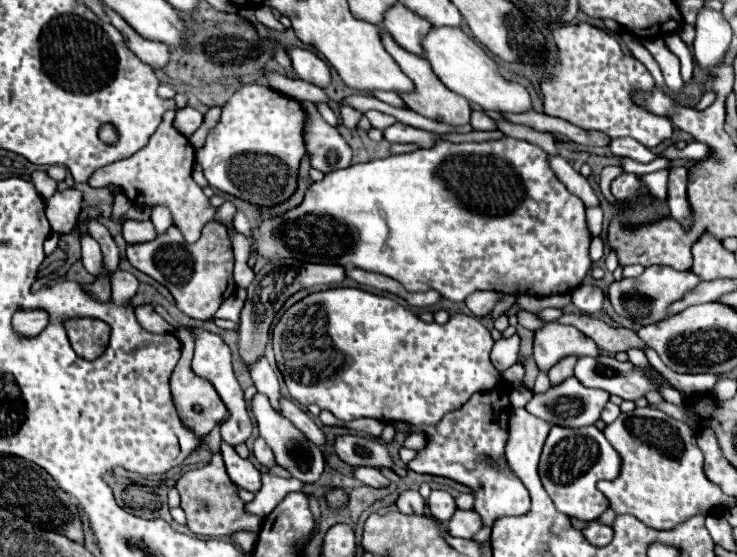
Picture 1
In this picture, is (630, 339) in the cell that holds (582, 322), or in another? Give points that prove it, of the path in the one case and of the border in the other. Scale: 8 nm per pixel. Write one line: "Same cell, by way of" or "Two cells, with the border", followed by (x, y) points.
Same cell, by way of (606, 333)

